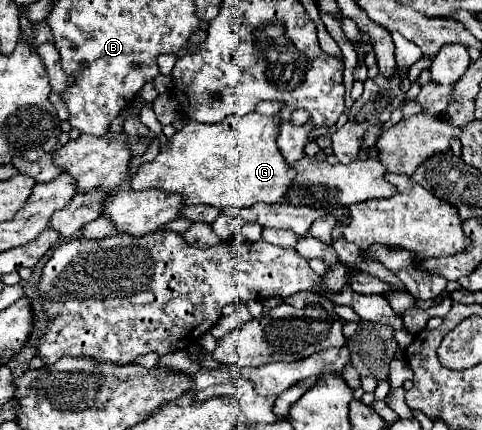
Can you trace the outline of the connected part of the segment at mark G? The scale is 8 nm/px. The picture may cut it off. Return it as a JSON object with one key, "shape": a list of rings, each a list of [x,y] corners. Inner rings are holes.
{"shape":[[[257,111],[249,115],[229,115],[221,123],[205,125],[189,121],[173,137],[167,149],[161,149],[151,163],[143,163],[129,185],[135,191],[161,189],[183,195],[183,205],[211,205],[217,209],[249,207],[257,201],[279,203],[293,179],[291,165],[285,165],[275,139],[279,133],[279,115],[265,117]]]}

